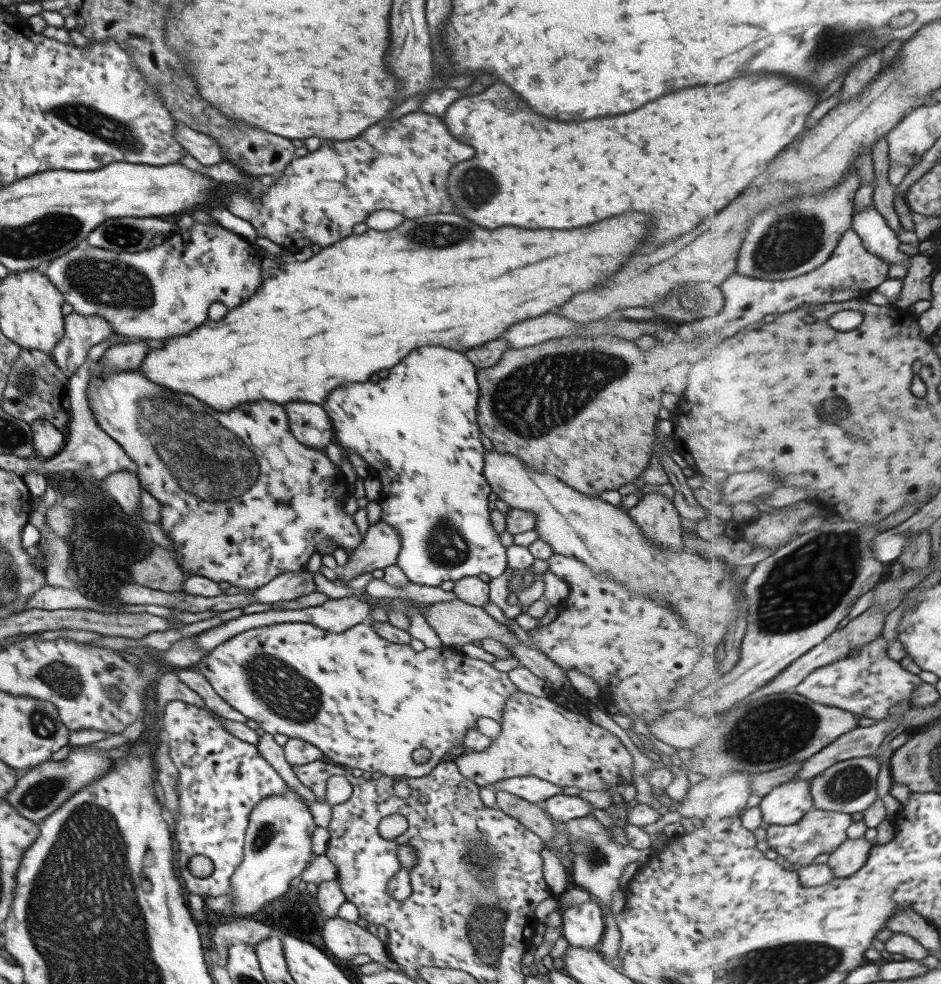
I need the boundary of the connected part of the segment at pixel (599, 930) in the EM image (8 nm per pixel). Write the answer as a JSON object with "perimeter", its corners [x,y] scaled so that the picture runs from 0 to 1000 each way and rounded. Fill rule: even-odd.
{"perimeter":[[[632,914],[612,921],[595,923],[597,951],[605,961],[634,963],[643,948],[643,923]]]}

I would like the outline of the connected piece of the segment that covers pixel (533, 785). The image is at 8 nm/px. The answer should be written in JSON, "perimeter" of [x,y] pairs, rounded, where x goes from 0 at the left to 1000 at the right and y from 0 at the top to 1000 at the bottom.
{"perimeter":[[[565,788],[530,793],[518,800],[523,801],[526,805],[541,805],[555,813],[573,818],[574,815],[578,815],[581,811],[597,806],[598,803],[597,799],[591,799],[591,797]]]}

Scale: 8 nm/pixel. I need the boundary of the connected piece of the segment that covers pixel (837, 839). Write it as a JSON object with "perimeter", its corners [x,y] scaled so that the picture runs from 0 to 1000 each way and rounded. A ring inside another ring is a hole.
{"perimeter":[[[866,822],[852,831],[848,837],[840,839],[818,838],[814,854],[819,862],[836,873],[838,880],[859,880],[874,868],[888,866],[902,853],[903,840],[908,831],[899,825]]]}

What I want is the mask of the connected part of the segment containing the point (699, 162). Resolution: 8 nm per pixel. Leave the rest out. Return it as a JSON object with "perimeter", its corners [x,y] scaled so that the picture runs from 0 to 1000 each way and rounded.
{"perimeter":[[[812,73],[808,77],[793,77],[791,81],[776,81],[774,85],[750,85],[750,87],[740,87],[740,89],[727,89],[714,96],[708,96],[695,104],[684,106],[684,110],[678,110],[674,114],[661,116],[661,118],[648,118],[648,120],[633,120],[633,122],[616,122],[616,124],[593,124],[593,122],[582,122],[580,118],[574,118],[561,110],[542,89],[540,85],[525,85],[512,96],[489,100],[474,112],[471,118],[472,126],[476,134],[480,136],[490,146],[502,148],[506,159],[497,165],[489,165],[485,171],[478,174],[476,179],[476,197],[480,202],[487,217],[495,220],[497,224],[516,230],[516,232],[531,232],[531,230],[553,230],[553,232],[616,232],[616,230],[627,230],[631,226],[638,226],[648,220],[663,217],[667,213],[676,215],[687,215],[695,217],[695,234],[691,240],[691,248],[697,246],[697,250],[708,248],[708,244],[714,244],[716,240],[723,240],[727,236],[738,234],[748,220],[755,217],[765,217],[778,203],[782,203],[808,177],[817,176],[820,165],[827,161],[837,148],[857,133],[857,126],[861,122],[861,114],[865,114],[874,100],[874,93],[864,90],[859,84],[846,83],[840,77],[820,77],[818,73]]]}

